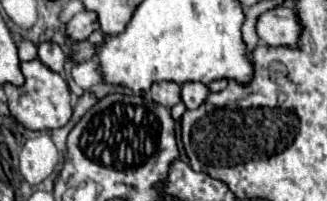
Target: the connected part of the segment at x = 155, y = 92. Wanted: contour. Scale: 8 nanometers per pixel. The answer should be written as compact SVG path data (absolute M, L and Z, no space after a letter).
M160 81L160 83L154 83L152 89L152 99L160 105L166 105L166 107L174 107L176 103L180 103L180 87L172 81Z

